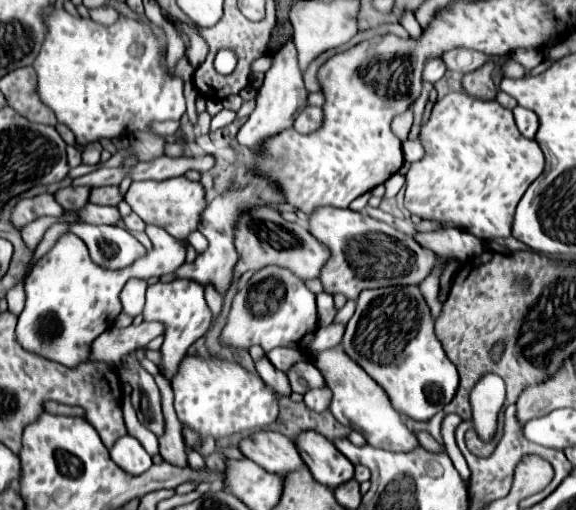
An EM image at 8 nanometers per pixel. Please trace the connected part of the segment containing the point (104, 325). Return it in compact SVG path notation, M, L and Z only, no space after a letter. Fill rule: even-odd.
M147 226L145 232L153 242L153 250L123 270L107 270L95 266L81 238L75 238L71 232L59 236L55 246L41 260L37 260L25 280L27 300L17 322L17 342L25 350L31 350L33 354L69 368L85 362L91 342L109 330L119 316L119 292L123 290L125 282L129 278L159 278L163 274L175 272L177 266L185 262L185 242L175 240L171 234L157 226Z

